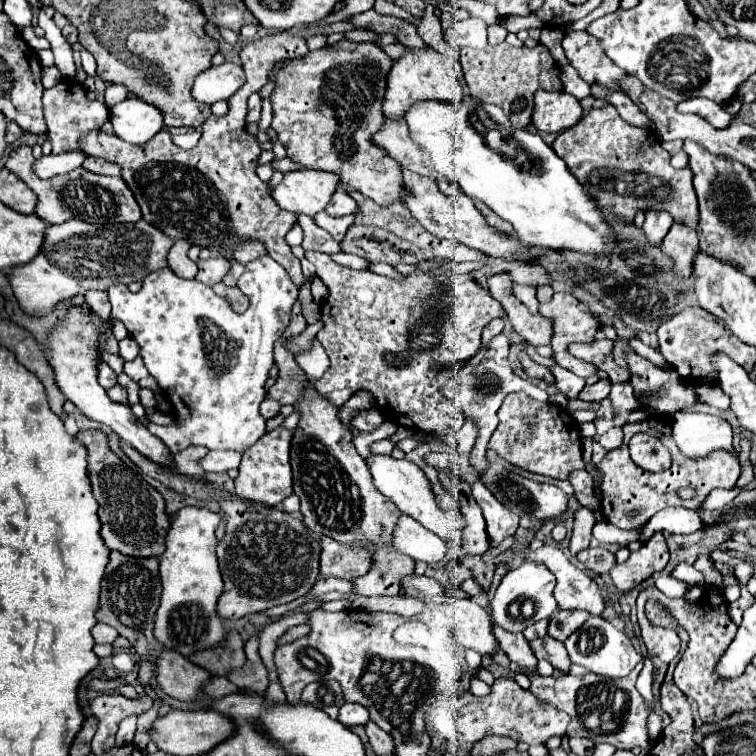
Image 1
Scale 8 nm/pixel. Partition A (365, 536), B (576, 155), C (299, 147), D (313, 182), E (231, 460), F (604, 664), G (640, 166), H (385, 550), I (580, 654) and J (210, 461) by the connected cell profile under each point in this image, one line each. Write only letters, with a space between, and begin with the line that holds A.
A H
B G
C
D
E J
F I

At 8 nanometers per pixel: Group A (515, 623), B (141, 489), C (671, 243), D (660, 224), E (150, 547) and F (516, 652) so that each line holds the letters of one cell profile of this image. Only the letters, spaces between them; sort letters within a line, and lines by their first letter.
A
B E
C
D
F

